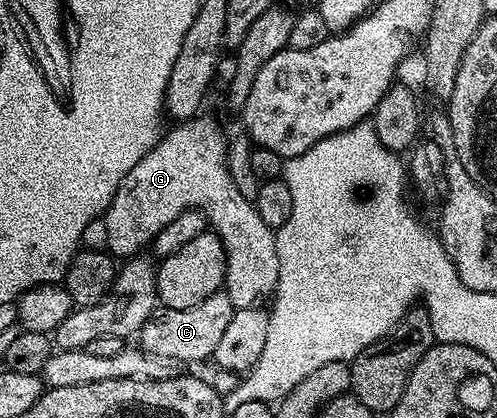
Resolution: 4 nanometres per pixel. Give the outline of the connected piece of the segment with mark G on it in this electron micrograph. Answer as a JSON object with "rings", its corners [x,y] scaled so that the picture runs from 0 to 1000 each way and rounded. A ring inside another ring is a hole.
{"rings":[[[410,282],[372,285],[348,313],[332,311],[310,356],[302,356],[302,366],[294,366],[294,376],[286,376],[286,385],[278,385],[278,395],[270,395],[262,414],[254,414],[217,502],[205,517],[217,560],[217,600],[233,615],[280,612],[288,603],[282,598],[296,593],[314,562],[326,557],[326,548],[342,538],[342,529],[350,529],[350,519],[358,519],[368,505],[402,505],[419,522],[425,550],[443,565],[451,589],[459,617],[457,675],[463,679],[469,737],[511,734],[529,727],[529,715],[537,718],[555,691],[563,632],[555,553],[539,543],[527,519],[519,519],[513,483],[479,462],[469,428],[463,426],[459,342],[451,333],[451,313],[431,287]]]}

